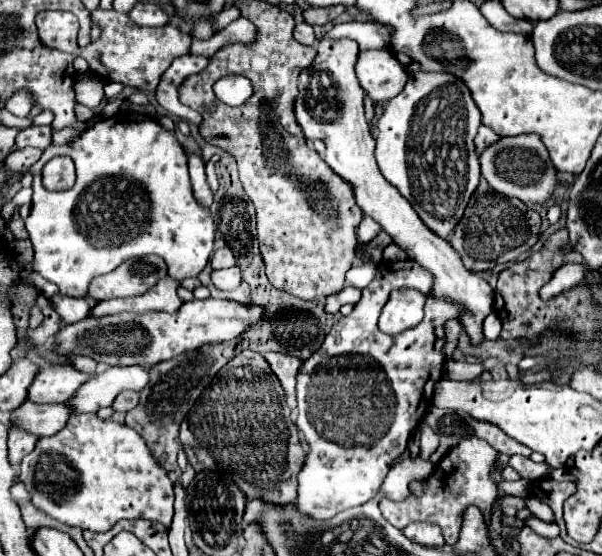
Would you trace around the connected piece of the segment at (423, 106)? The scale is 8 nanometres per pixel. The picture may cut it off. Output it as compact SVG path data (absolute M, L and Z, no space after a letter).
M417 73L413 75L403 93L385 103L383 115L377 121L377 149L375 159L383 177L397 187L397 191L411 203L419 219L441 239L449 241L455 225L461 221L467 201L479 185L479 161L475 151L475 135L481 125L481 113L463 81L451 73Z

